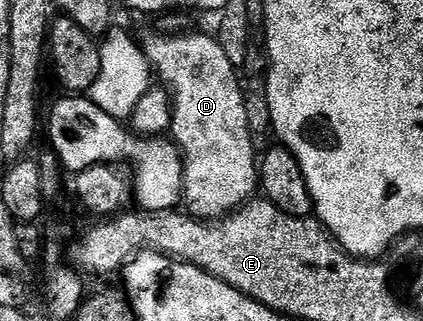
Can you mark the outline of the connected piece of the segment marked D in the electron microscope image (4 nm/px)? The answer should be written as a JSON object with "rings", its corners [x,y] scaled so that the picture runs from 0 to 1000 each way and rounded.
{"rings":[[[376,106],[336,125],[340,174],[359,202],[376,259],[395,274],[407,305],[404,433],[435,489],[435,595],[430,636],[442,670],[494,692],[577,645],[610,598],[610,470],[582,380],[582,318],[572,249],[558,240],[560,202],[534,181],[534,156],[508,109],[444,112],[447,106]]]}

